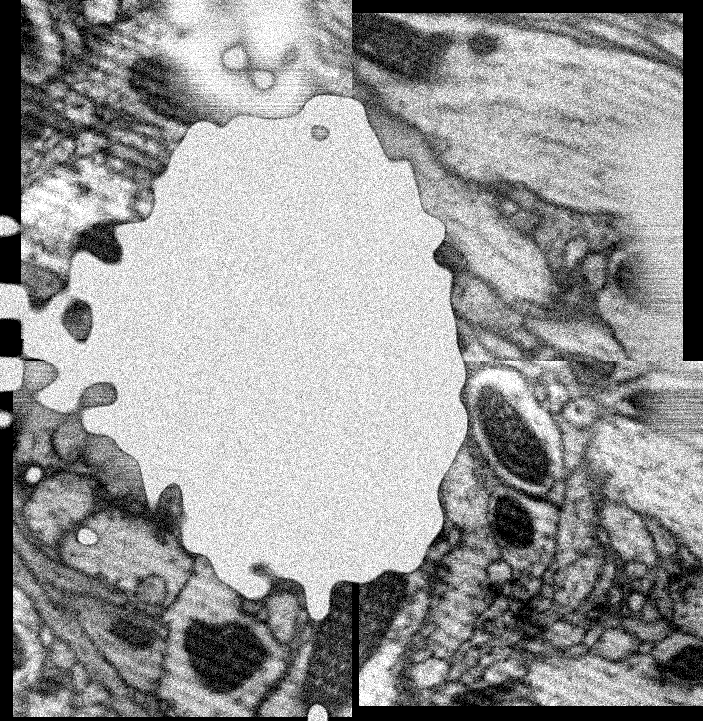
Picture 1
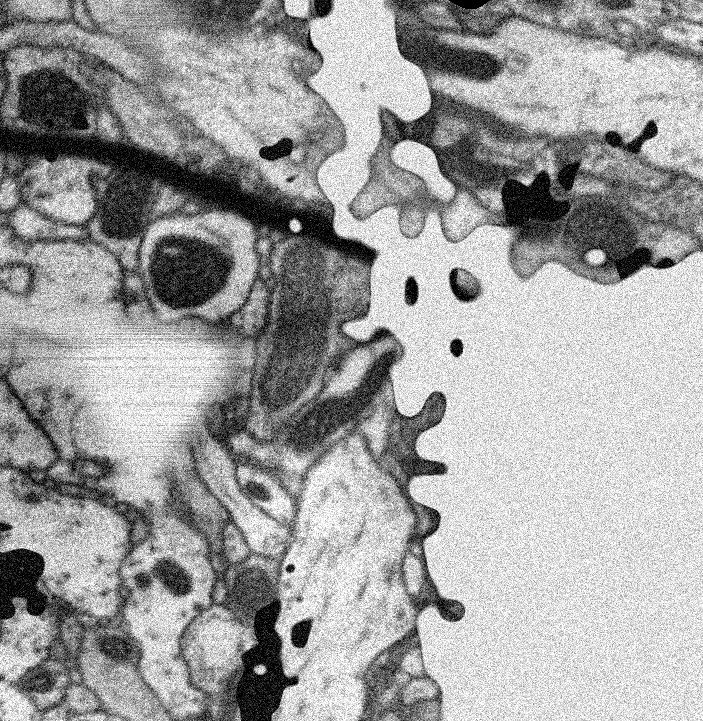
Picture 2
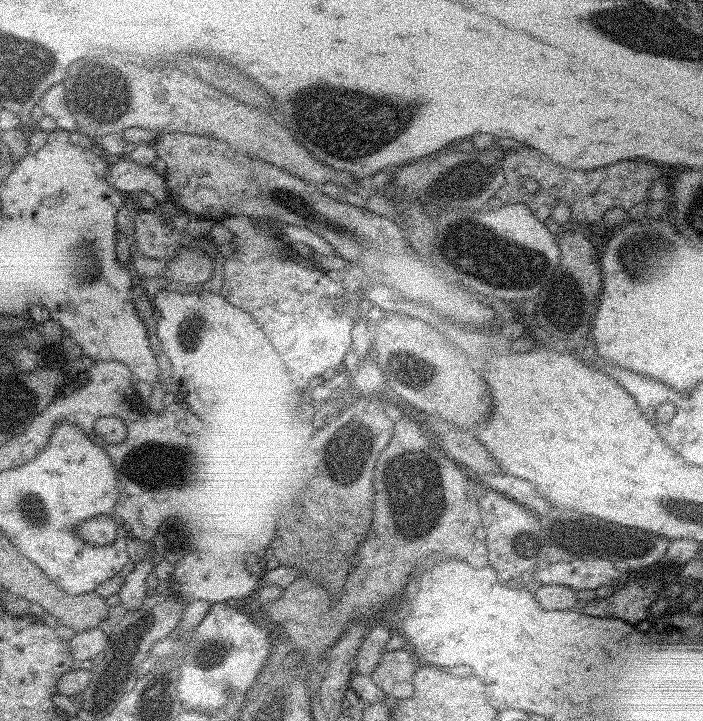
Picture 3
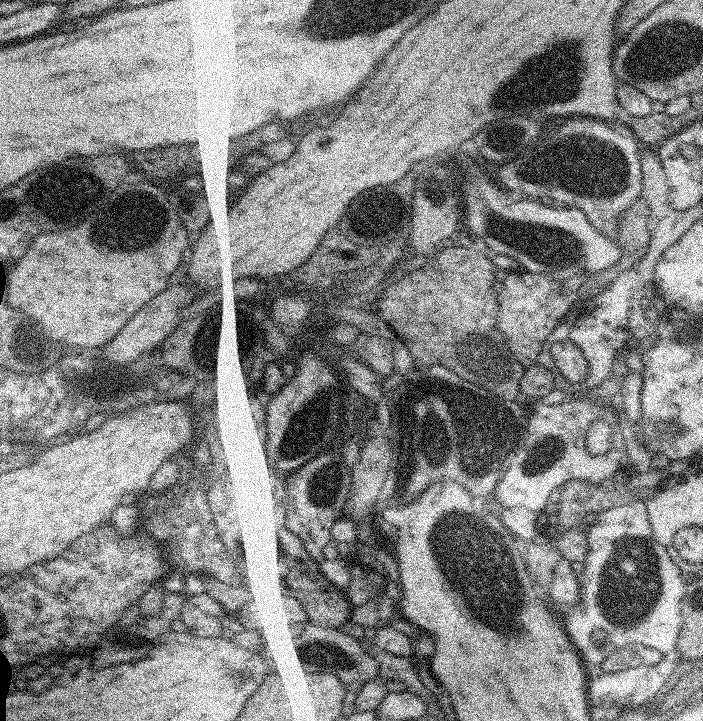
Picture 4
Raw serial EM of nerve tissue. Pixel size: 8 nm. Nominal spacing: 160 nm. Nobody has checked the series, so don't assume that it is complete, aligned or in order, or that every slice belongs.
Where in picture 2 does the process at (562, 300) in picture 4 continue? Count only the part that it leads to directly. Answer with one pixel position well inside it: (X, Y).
(251, 319)

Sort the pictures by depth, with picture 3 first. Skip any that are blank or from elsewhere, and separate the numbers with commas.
3, 1, 4, 2

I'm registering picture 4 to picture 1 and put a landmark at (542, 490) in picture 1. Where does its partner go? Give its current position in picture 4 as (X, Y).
(294, 457)

